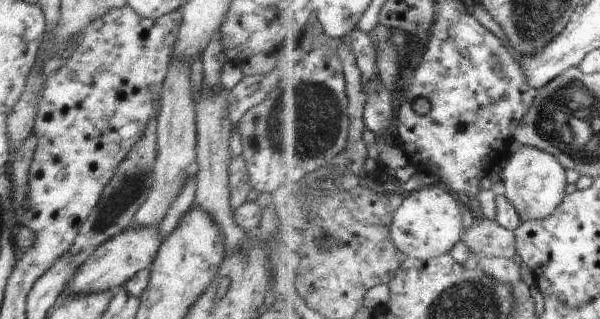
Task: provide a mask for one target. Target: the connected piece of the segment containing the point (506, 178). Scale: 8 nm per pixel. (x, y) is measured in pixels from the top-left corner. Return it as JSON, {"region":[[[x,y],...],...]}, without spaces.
{"region":[[[521,145],[514,153],[505,158],[507,166],[502,171],[502,183],[508,199],[516,205],[523,221],[538,219],[544,221],[558,211],[562,201],[568,195],[568,175],[566,165],[548,151]]]}

